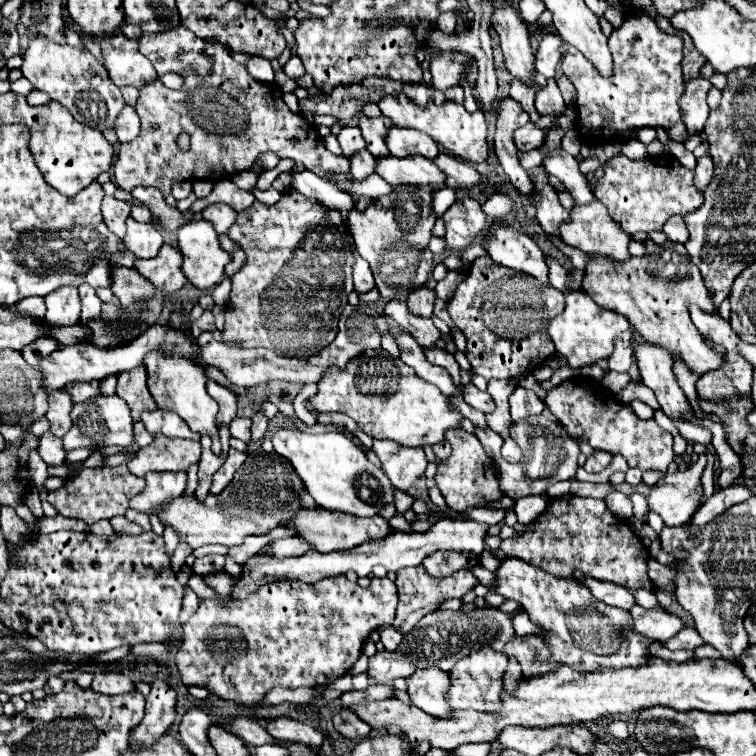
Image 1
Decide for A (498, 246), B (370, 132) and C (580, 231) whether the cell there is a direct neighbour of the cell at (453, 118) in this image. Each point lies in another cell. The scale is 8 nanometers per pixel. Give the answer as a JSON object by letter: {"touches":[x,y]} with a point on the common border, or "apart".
{"A":"apart","B":{"touches":[388,118]},"C":"apart"}

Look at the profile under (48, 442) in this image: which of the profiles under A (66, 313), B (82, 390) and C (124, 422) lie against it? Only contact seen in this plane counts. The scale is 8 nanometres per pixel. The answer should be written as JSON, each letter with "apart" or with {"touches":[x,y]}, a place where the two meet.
{"A":"apart","B":"apart","C":{"touches":[63,445]}}

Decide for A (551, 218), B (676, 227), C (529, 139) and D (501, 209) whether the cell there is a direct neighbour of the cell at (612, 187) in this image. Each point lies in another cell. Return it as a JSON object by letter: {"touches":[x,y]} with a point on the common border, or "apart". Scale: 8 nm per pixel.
{"A":"apart","B":{"touches":[670,218]},"C":"apart","D":"apart"}

